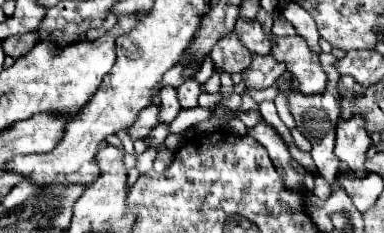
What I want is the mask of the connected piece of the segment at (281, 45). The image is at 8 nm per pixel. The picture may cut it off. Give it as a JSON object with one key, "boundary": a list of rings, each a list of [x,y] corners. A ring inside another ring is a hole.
{"boundary":[[[271,36],[273,50],[271,56],[287,64],[293,80],[297,80],[303,94],[321,94],[327,86],[327,74],[321,68],[319,54],[311,50],[305,38],[301,36]]]}

